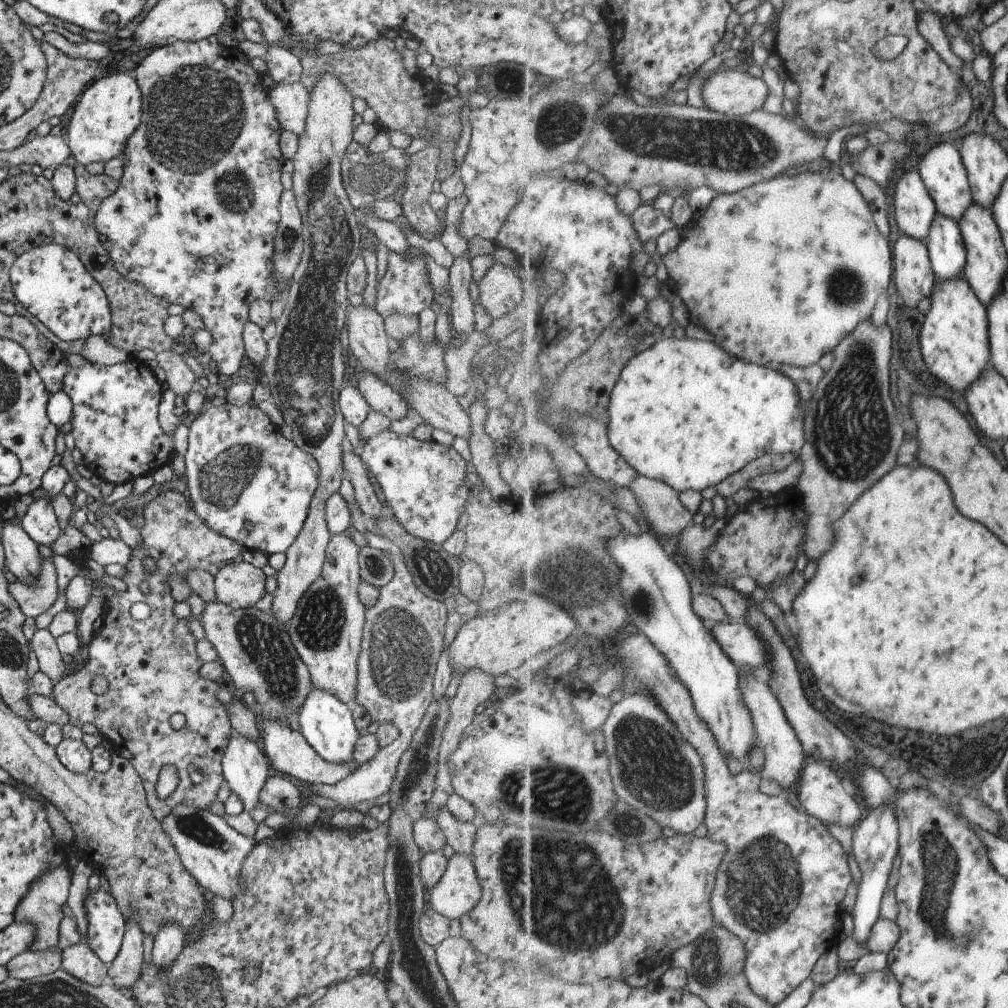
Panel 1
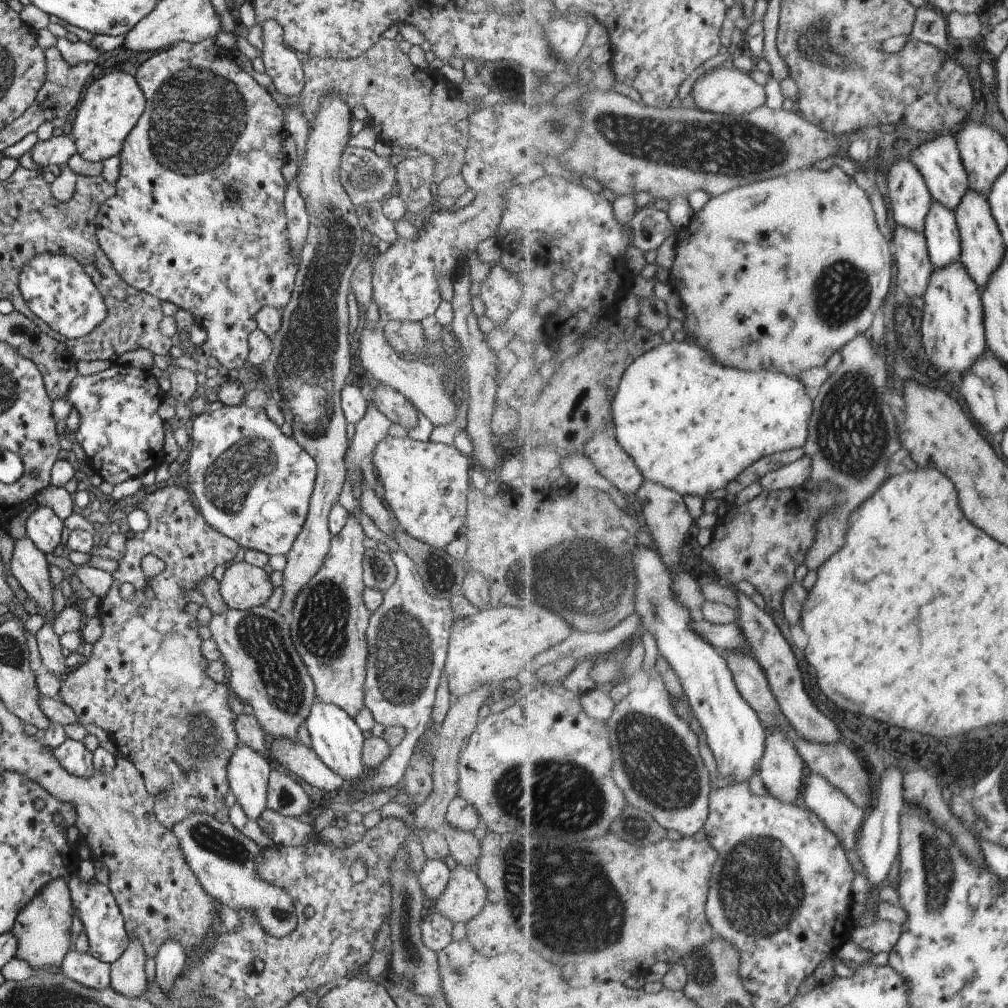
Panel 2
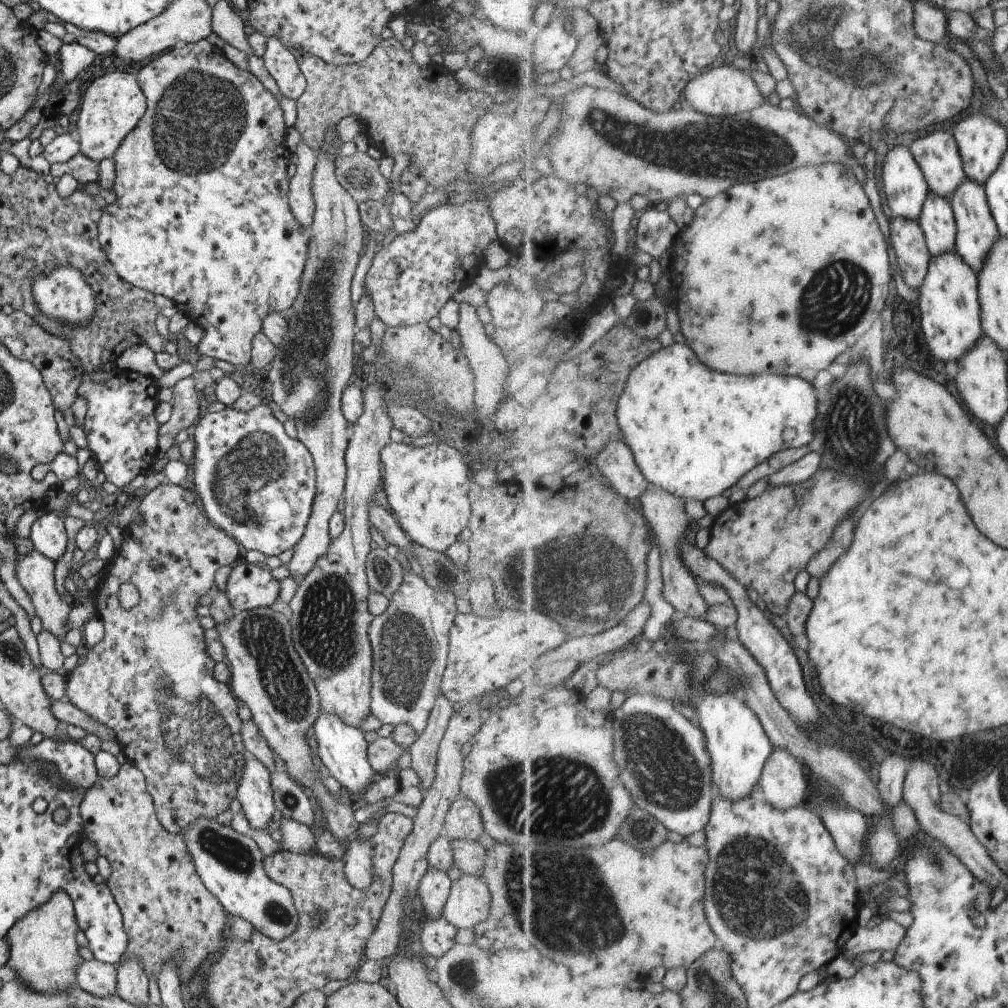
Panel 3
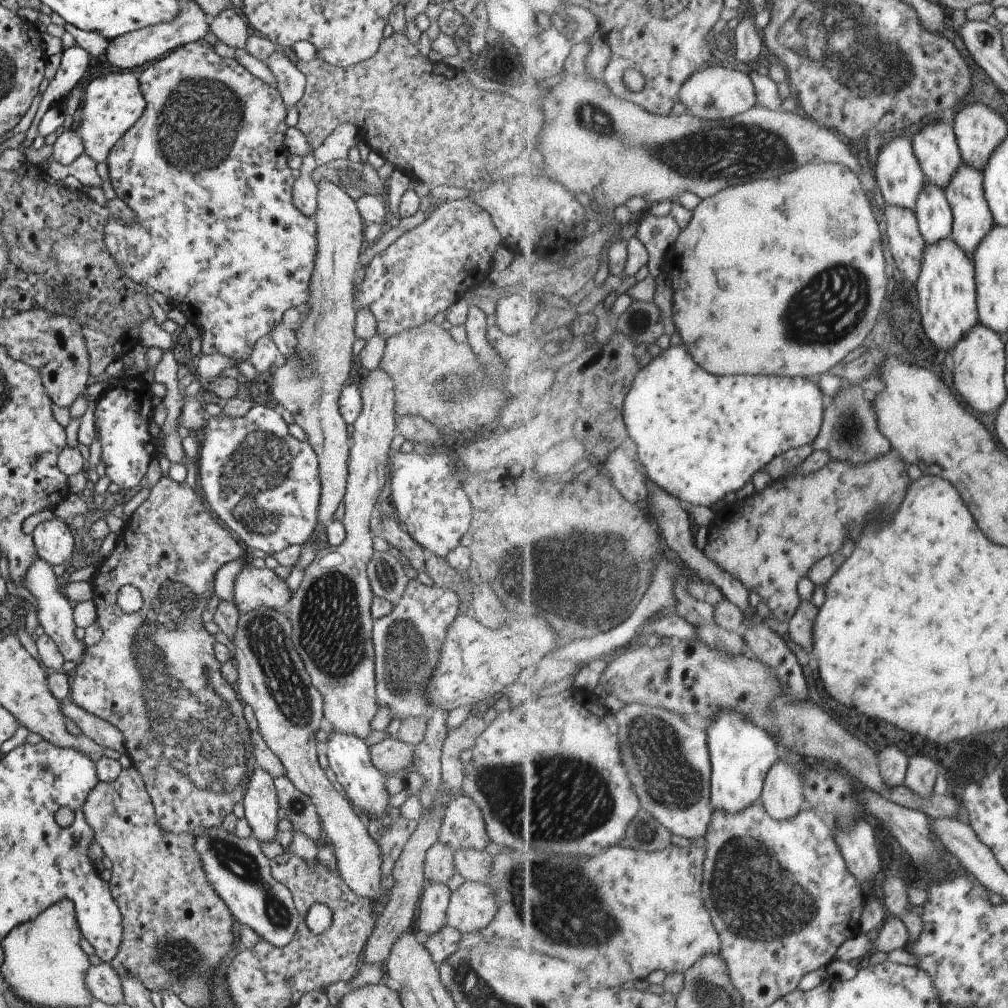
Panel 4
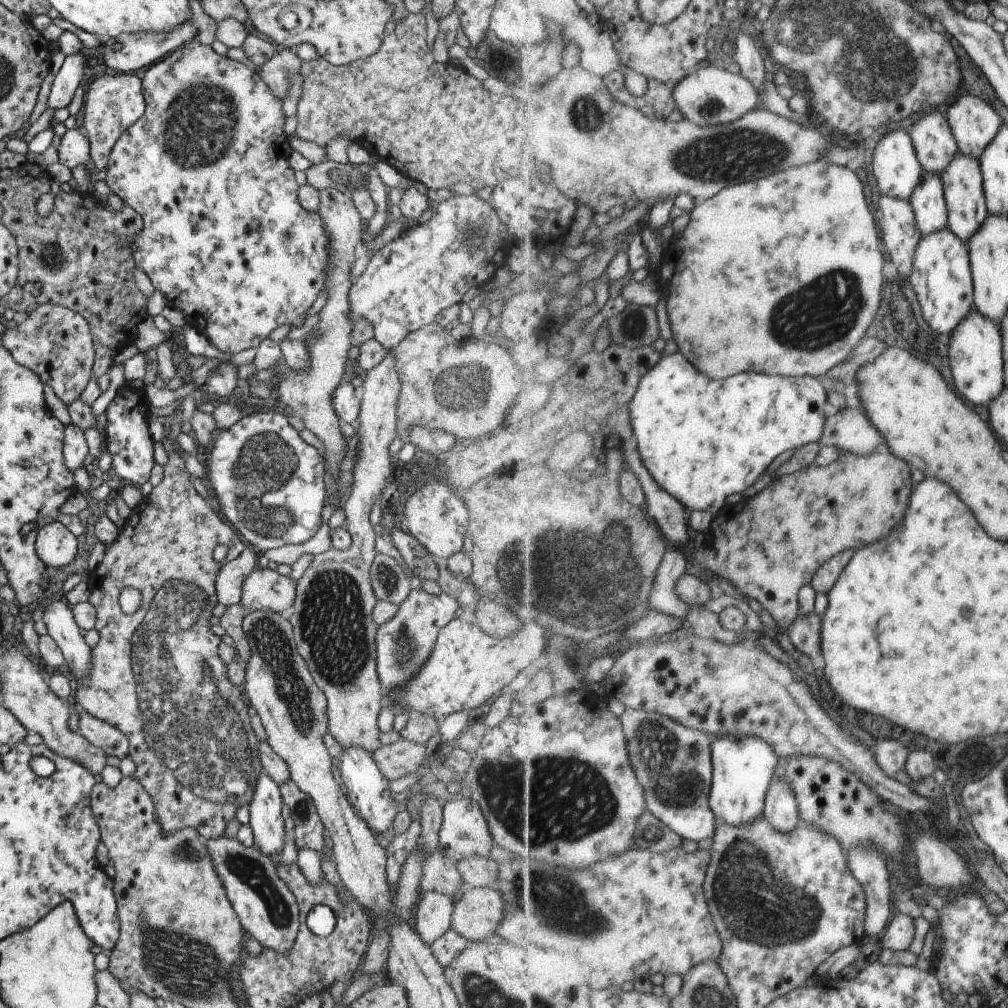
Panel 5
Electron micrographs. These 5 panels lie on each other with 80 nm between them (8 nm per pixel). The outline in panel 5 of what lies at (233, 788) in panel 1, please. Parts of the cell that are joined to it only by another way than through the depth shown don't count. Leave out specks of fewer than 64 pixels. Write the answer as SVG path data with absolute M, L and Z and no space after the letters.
M260 772L247 805L249 828L254 847L265 857L281 854L283 848L283 818L279 813L282 800L278 786L264 772Z

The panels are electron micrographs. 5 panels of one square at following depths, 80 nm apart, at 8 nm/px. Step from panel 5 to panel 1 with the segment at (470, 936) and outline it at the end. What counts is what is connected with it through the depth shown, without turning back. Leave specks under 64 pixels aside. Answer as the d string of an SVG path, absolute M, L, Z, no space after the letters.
M454 852L437 884L425 891L426 906L449 920L459 920L479 900L481 887L470 858Z

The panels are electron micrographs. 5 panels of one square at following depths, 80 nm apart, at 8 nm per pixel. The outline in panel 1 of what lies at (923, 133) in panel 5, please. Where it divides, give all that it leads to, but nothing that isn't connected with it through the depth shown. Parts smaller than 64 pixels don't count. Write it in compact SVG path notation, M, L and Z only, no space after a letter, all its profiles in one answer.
M942 142L929 149L917 164L922 179L938 206L938 212L954 218L957 222L973 203L974 195L970 185L970 175L963 162L961 150L952 142Z

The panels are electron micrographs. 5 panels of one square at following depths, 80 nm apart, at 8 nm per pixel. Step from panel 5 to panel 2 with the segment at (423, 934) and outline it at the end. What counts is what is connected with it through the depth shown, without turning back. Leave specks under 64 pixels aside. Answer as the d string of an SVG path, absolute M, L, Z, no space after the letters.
M427 858L417 874L417 882L426 904L433 906L433 901L446 889L449 871L441 860Z

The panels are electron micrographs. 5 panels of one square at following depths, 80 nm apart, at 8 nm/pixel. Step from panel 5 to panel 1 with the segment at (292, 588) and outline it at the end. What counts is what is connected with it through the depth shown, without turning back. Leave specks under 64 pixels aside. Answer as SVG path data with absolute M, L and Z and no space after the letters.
M229 562L213 577L215 598L235 610L253 607L266 593L265 577L249 562Z

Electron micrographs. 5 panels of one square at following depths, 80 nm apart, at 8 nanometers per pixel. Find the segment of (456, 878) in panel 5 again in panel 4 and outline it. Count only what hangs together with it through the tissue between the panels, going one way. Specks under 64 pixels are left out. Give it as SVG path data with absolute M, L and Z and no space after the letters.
M439 842L433 843L426 850L423 869L425 881L446 886L449 878L455 873L452 853Z

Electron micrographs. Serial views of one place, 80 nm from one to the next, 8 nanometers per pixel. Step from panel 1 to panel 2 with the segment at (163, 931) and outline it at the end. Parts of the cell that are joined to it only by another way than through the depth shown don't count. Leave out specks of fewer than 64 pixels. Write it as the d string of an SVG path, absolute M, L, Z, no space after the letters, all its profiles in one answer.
M165 941L160 944L153 959L155 963L154 982L164 995L168 995L185 966L184 950L178 942Z

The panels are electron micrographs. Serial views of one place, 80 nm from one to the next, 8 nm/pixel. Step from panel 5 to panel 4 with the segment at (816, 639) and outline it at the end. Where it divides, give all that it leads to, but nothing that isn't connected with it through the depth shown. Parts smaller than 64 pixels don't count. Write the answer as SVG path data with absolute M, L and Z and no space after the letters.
M802 600L798 612L788 622L789 637L803 649L814 646L814 626L819 613L815 604Z

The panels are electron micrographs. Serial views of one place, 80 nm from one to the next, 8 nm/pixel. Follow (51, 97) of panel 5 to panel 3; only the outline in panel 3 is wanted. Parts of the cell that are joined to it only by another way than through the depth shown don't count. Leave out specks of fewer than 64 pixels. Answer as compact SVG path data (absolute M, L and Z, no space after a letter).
M75 42L69 44L62 43L57 54L59 69L56 70L52 85L48 87L50 95L59 93L65 84L73 81L95 58L93 51Z

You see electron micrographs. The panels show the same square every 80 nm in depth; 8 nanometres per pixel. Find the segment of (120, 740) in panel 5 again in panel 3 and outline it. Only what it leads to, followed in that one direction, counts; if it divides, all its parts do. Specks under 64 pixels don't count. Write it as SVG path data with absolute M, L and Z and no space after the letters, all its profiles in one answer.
M69 701L52 702L50 711L59 724L63 724L63 727L66 725L75 725L83 729L87 737L97 737L100 741L114 740L116 742L116 734L108 726L94 721L94 718L85 714L76 706L73 706Z

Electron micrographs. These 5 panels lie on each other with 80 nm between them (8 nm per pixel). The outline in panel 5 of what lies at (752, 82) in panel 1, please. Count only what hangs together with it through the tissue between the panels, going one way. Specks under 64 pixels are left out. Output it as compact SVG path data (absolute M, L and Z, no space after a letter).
M705 64L686 76L674 90L678 110L700 127L726 125L754 111L761 102L758 89L741 74L728 72L725 67Z

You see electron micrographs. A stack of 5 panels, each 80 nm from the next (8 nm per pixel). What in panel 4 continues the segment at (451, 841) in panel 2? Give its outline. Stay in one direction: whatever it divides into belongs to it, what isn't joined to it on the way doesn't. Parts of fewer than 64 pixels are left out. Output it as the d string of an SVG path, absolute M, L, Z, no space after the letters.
M461 849L452 853L454 870L472 883L487 882L493 858L484 850Z

